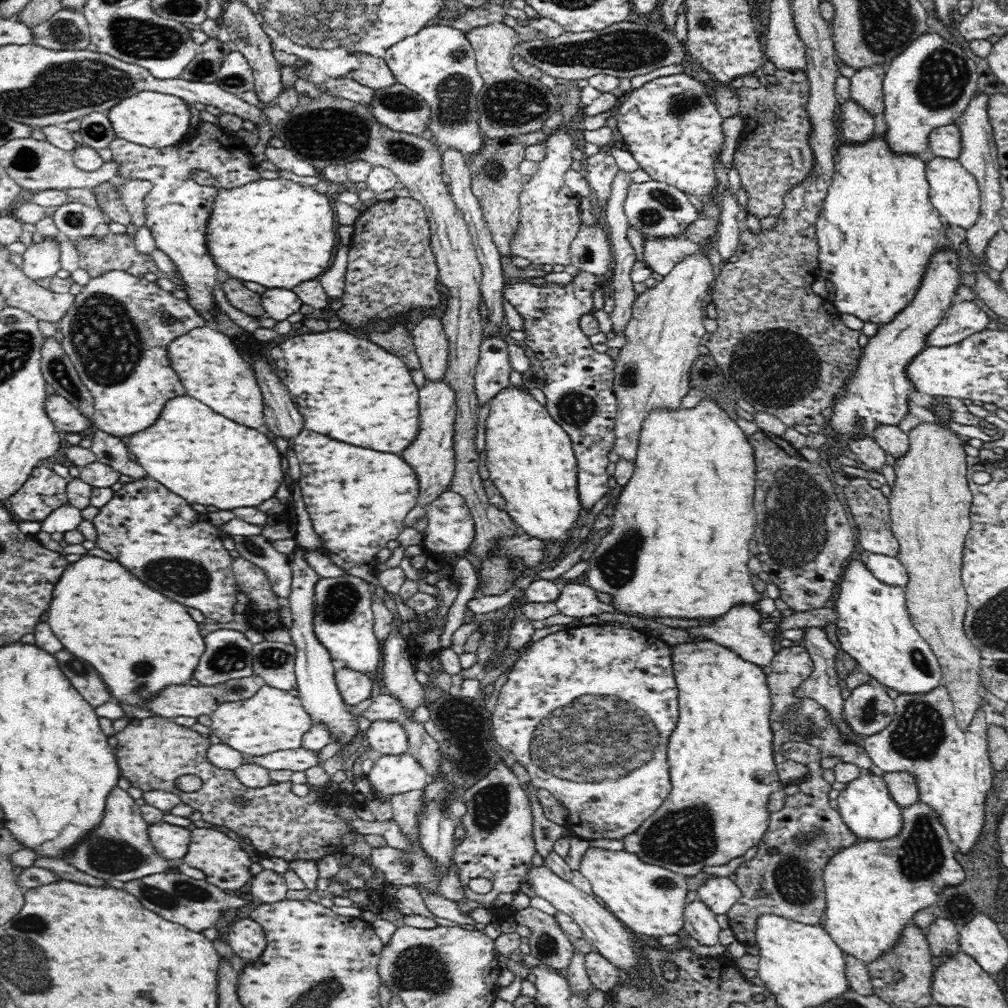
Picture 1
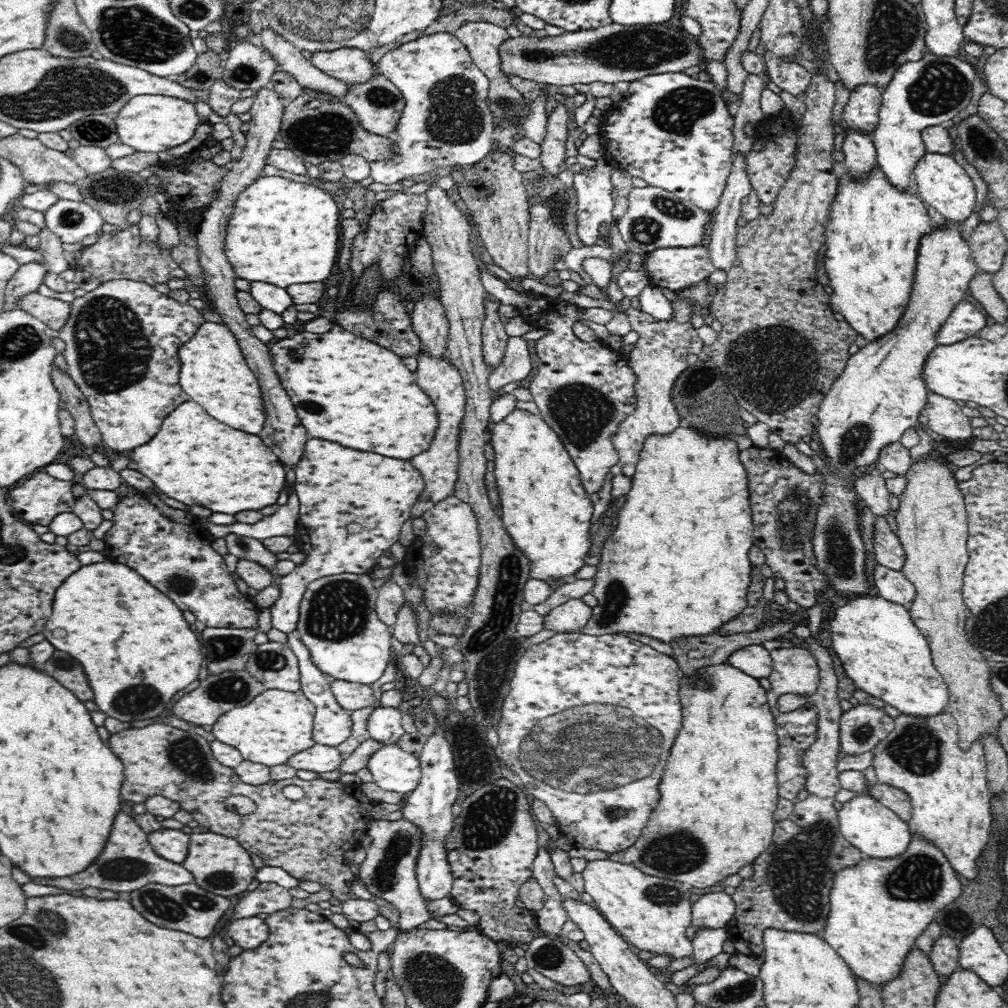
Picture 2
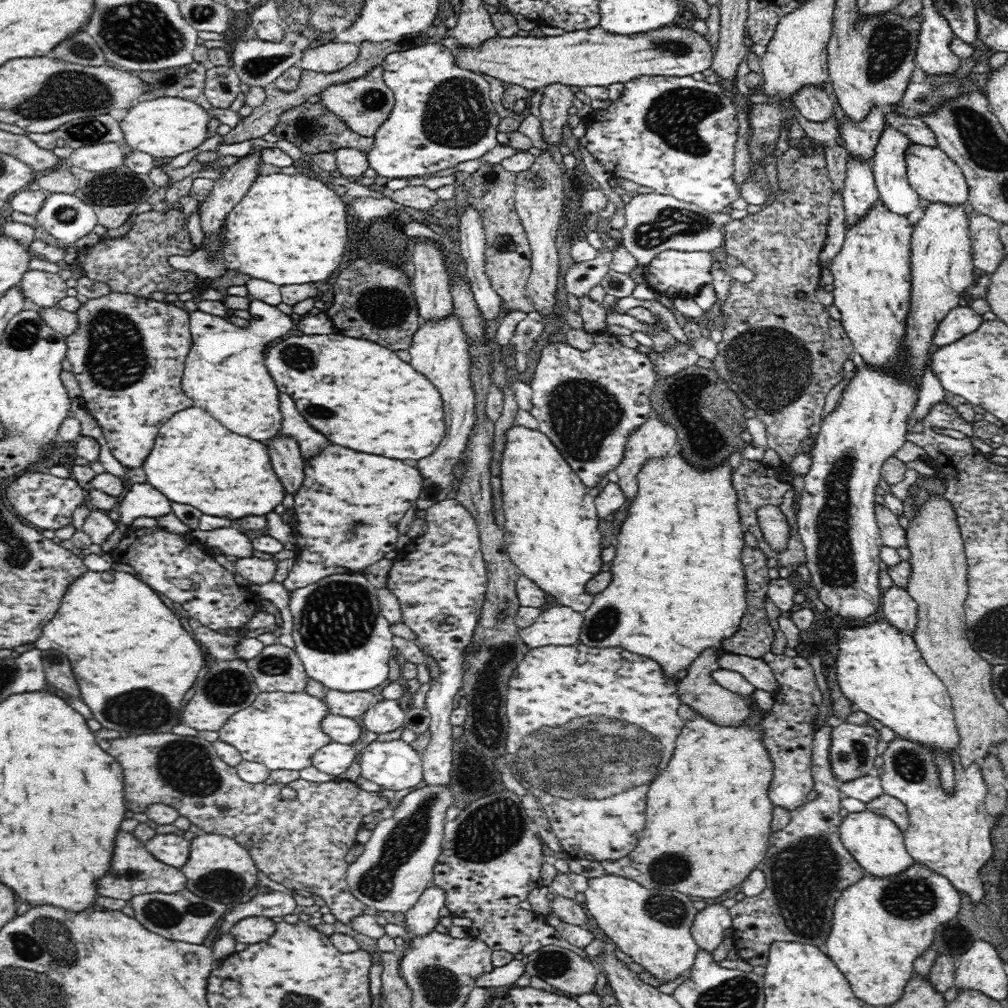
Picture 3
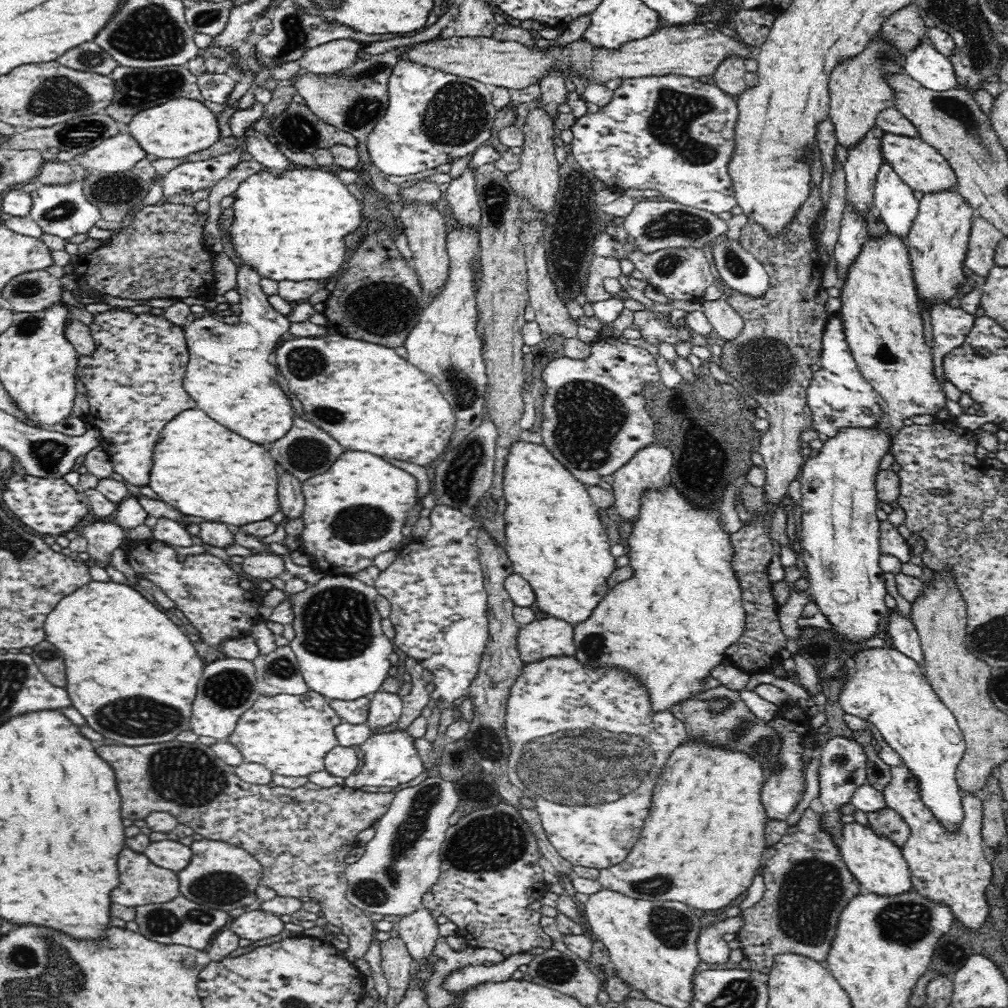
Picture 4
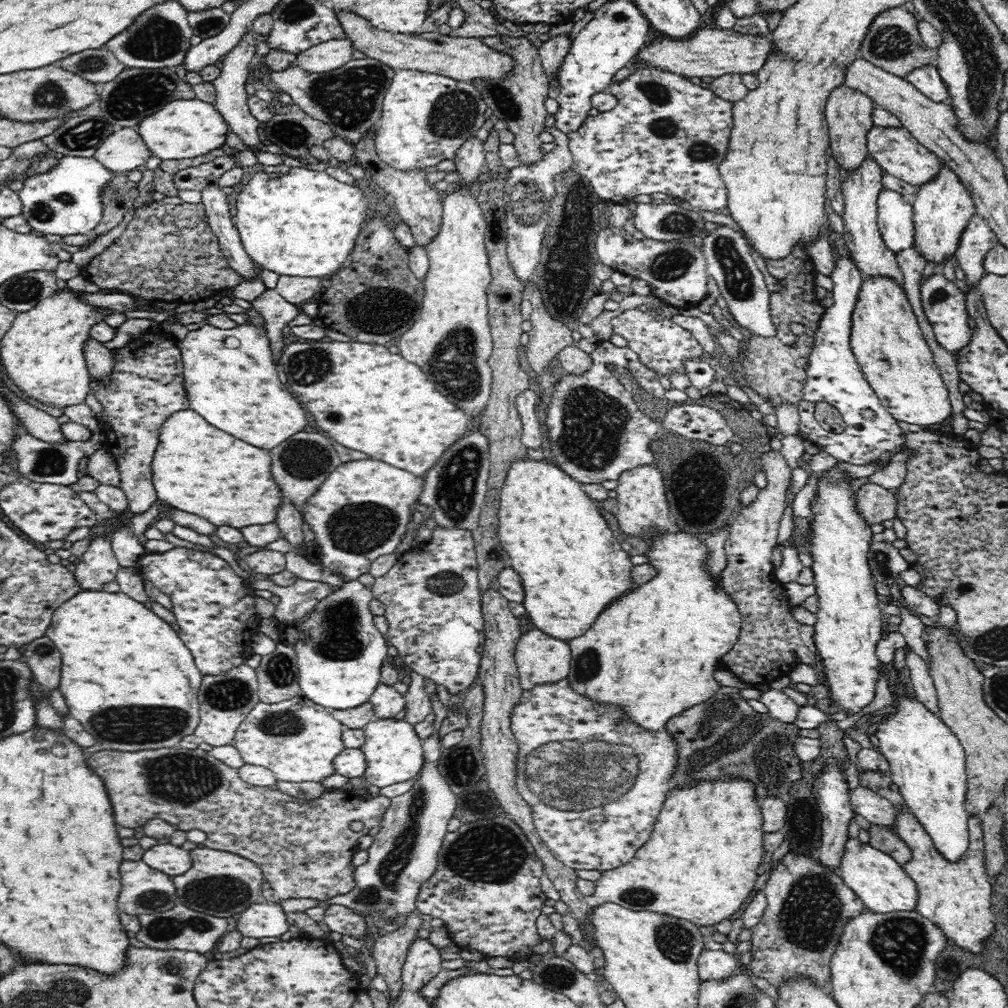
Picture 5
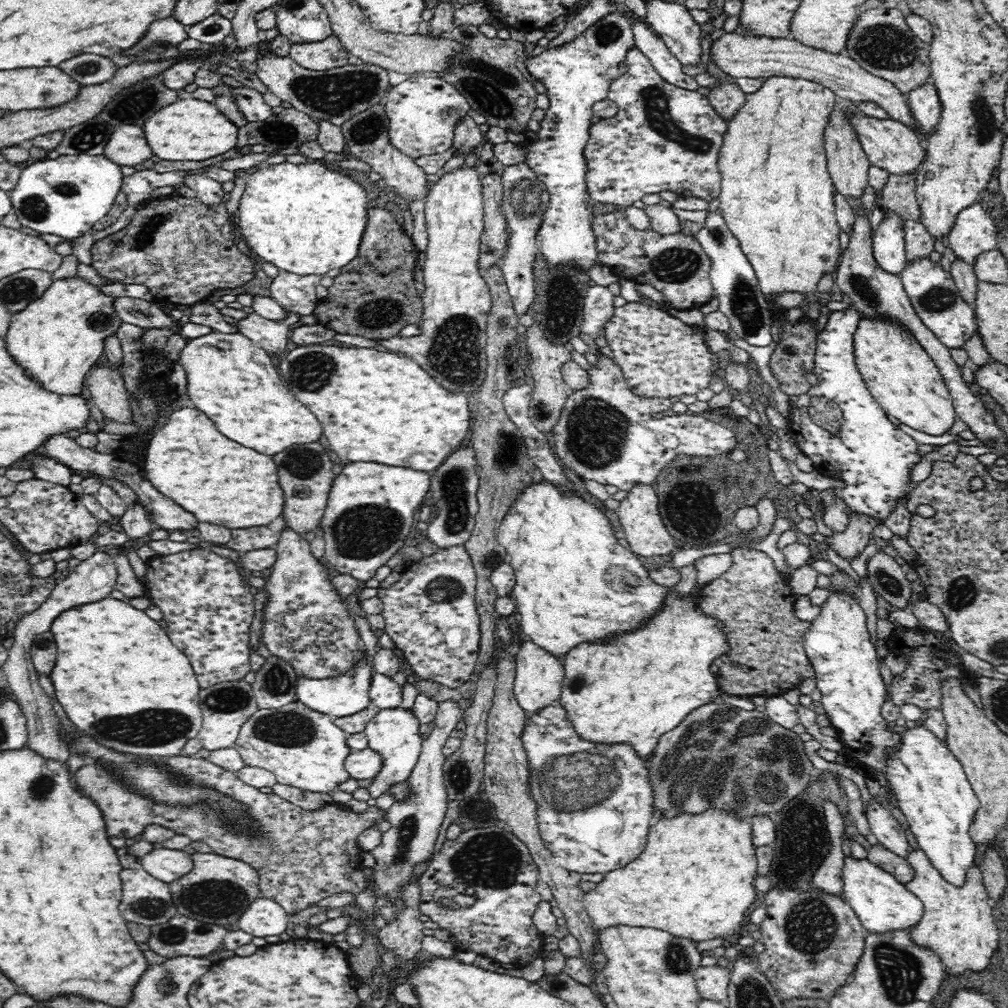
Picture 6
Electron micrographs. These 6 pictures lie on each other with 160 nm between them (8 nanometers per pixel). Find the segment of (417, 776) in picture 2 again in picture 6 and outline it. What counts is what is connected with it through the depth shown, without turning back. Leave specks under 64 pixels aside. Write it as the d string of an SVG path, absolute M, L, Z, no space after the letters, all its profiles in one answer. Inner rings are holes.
M403 707L377 709L375 718L366 725L365 736L368 738L369 748L380 753L384 766L382 772L374 778L374 784L367 788L371 803L376 800L386 788L397 783L404 783L409 779L418 763L418 756L424 744L420 735L420 720L412 713L412 708L407 710Z

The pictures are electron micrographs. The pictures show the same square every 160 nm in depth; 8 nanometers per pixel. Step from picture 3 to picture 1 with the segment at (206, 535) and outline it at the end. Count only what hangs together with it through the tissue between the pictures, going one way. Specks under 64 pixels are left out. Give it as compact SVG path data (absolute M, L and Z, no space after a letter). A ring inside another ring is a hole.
M231 536L235 550L242 558L265 570L272 585L272 591L282 600L291 593L293 578L290 558L272 547L270 540L260 536Z

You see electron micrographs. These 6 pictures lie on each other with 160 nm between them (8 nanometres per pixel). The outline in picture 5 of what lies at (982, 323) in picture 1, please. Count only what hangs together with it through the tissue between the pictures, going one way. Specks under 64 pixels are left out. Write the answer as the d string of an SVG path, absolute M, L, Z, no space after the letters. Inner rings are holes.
M936 270L928 276L922 276L920 281L920 303L922 303L922 310L930 323L930 327L934 331L936 341L950 353L954 350L964 349L971 341L973 331L968 323L969 312L963 290L958 288L952 280L946 279L940 270Z

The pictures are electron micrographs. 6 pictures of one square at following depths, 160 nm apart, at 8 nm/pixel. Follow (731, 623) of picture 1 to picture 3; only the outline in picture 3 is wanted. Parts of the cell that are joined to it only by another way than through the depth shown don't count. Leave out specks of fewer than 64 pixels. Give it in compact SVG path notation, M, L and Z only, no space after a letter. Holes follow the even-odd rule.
M725 653L718 658L720 668L740 673L756 690L774 694L779 689L778 681L763 658L752 658L750 655Z

